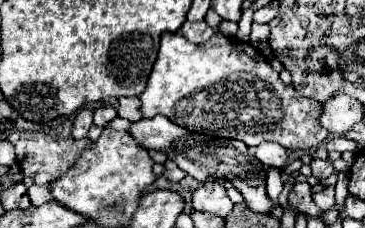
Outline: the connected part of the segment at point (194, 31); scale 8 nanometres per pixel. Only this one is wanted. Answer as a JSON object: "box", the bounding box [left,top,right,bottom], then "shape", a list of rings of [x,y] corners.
{"box":[179,21,215,43],"shape":[[[185,21],[179,31],[181,31],[181,35],[185,35],[191,43],[205,43],[205,41],[209,41],[209,39],[213,37],[213,33],[215,33],[205,21],[199,21],[199,23],[189,23],[189,21]]]}

